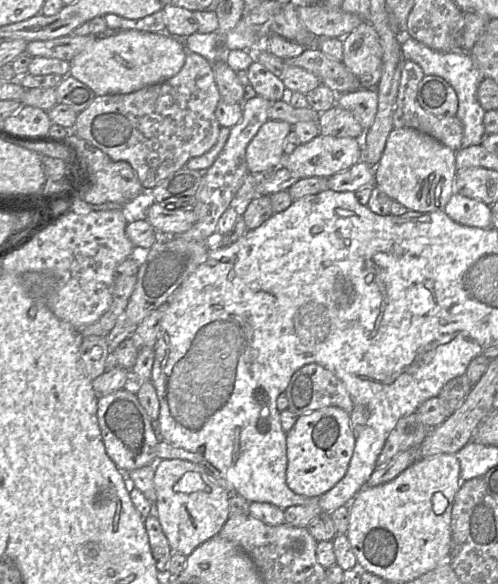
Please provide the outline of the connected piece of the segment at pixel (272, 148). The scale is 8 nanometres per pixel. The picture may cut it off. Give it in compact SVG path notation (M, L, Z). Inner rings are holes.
M268 120L260 127L246 149L249 173L276 170L281 165L285 157L284 141L292 126L286 121Z

